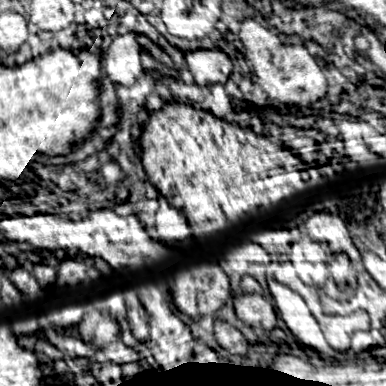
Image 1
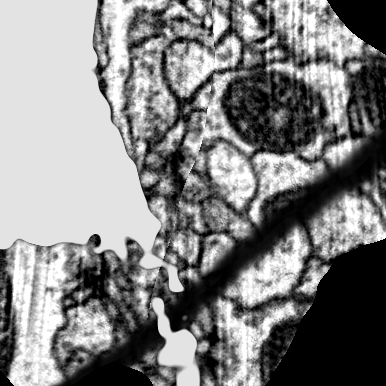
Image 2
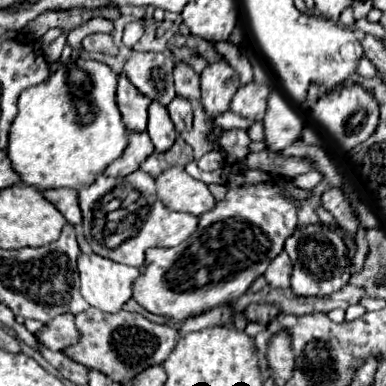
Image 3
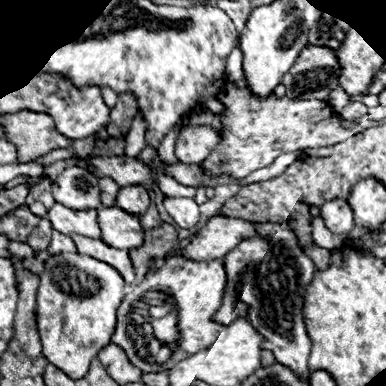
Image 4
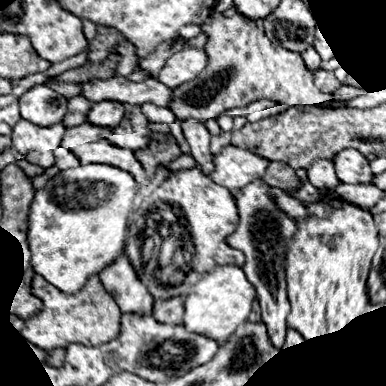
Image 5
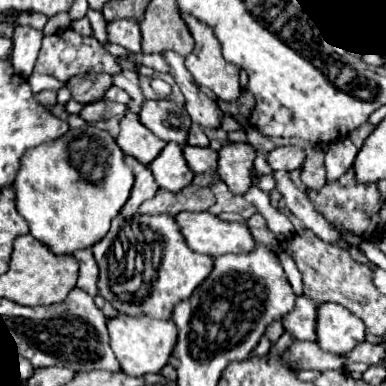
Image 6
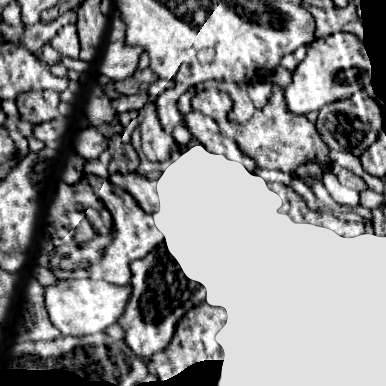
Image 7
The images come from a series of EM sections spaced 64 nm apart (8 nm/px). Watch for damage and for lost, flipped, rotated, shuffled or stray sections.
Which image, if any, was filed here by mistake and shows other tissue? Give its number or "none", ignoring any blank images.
1

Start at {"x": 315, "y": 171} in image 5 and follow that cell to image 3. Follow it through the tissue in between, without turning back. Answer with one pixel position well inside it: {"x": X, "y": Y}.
{"x": 279, "y": 272}

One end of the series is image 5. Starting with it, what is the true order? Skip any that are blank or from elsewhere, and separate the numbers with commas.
5, 4, 7, 6, 2, 3

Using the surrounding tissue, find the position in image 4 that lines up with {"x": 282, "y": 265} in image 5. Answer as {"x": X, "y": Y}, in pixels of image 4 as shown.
{"x": 297, "y": 311}

